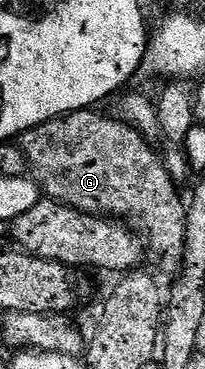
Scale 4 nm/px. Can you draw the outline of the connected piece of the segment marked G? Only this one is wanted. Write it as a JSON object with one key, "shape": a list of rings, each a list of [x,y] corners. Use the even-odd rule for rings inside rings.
{"shape":[[[96,108],[80,109],[74,113],[64,113],[61,117],[56,117],[50,121],[44,121],[41,125],[37,125],[34,129],[29,129],[26,133],[21,134],[19,144],[25,153],[25,157],[29,160],[29,173],[32,180],[41,186],[42,194],[50,201],[58,201],[61,205],[66,205],[72,209],[78,209],[81,213],[91,213],[94,217],[111,217],[120,219],[129,226],[130,229],[136,231],[143,238],[148,252],[153,253],[161,260],[161,269],[165,273],[180,274],[181,267],[185,263],[185,240],[187,239],[187,201],[181,198],[178,182],[174,181],[173,176],[167,171],[162,154],[156,153],[149,146],[150,138],[141,130],[135,128],[134,125],[127,124],[120,116],[108,117],[105,113],[97,113]]]}

